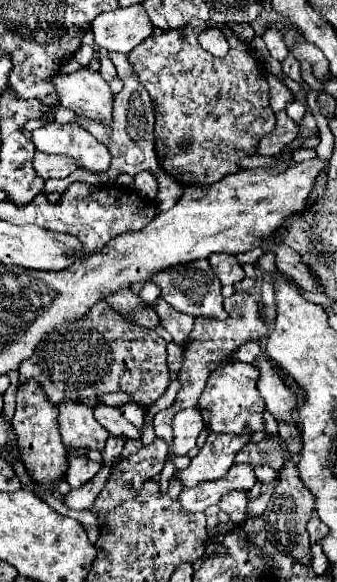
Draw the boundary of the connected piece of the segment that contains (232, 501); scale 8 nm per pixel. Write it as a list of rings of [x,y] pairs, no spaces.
[[[233,490],[233,492],[229,492],[225,498],[221,498],[219,508],[229,514],[231,522],[241,524],[241,520],[247,518],[247,502],[249,502],[249,492]]]

